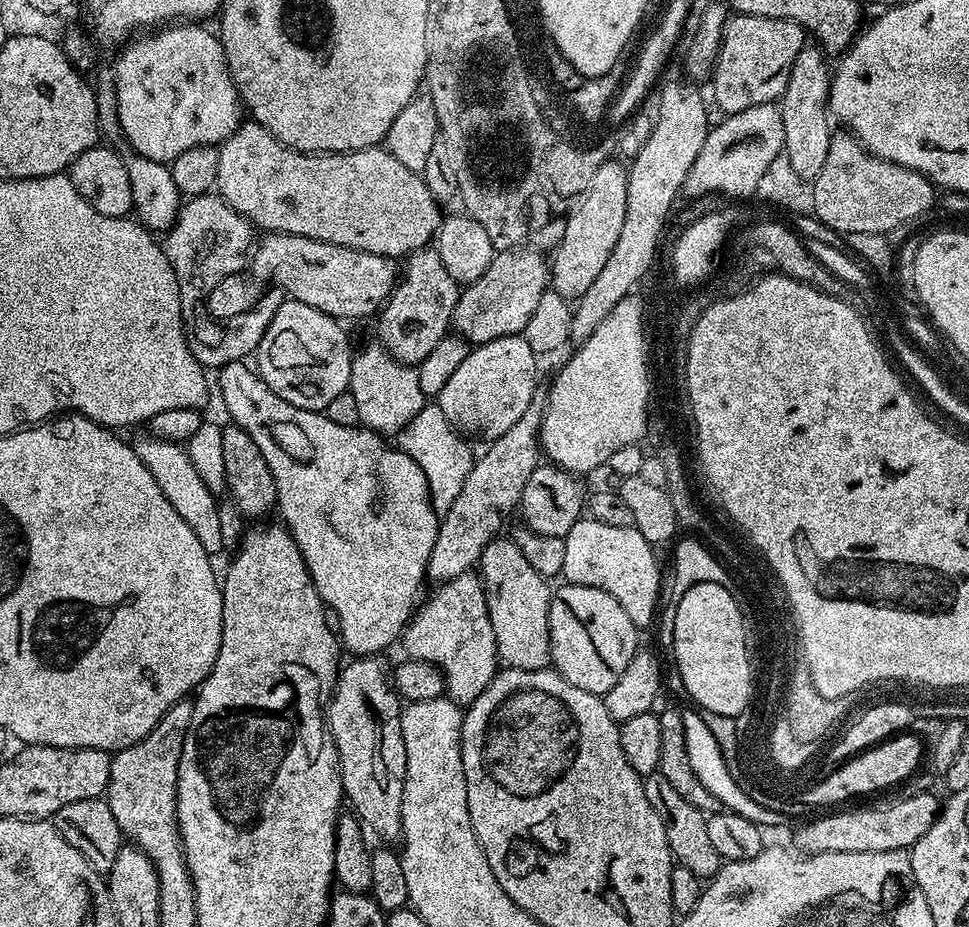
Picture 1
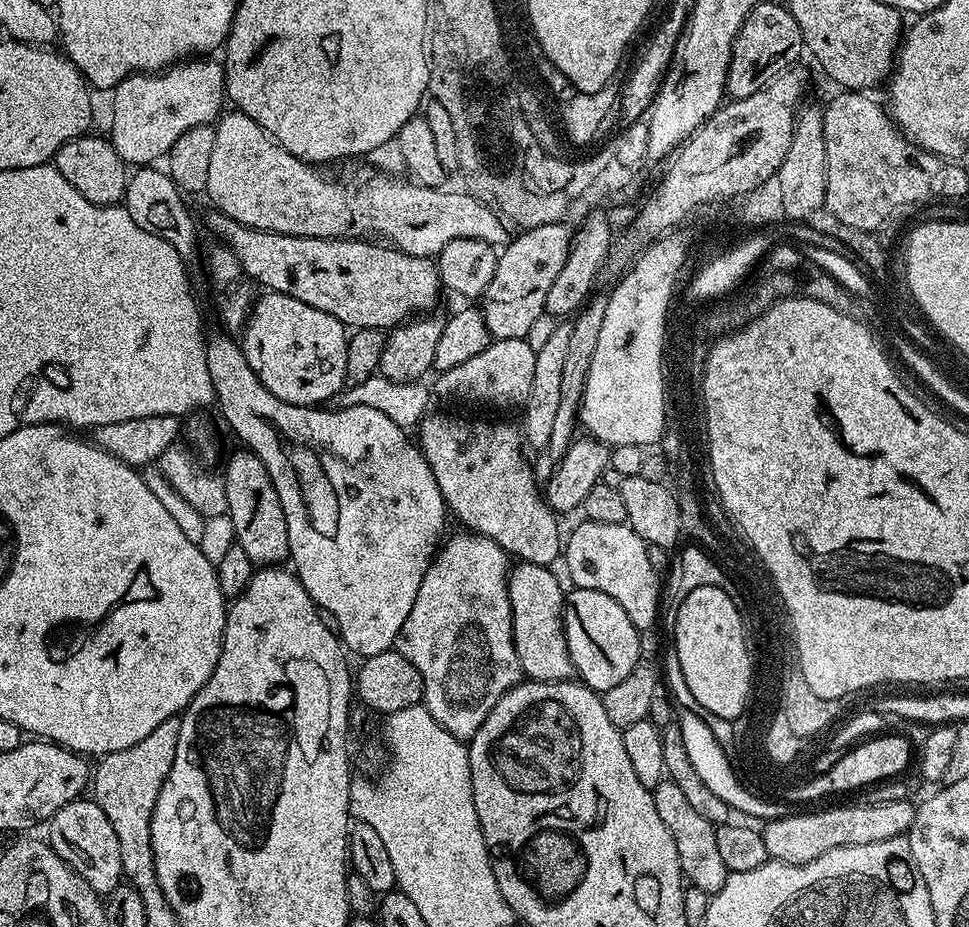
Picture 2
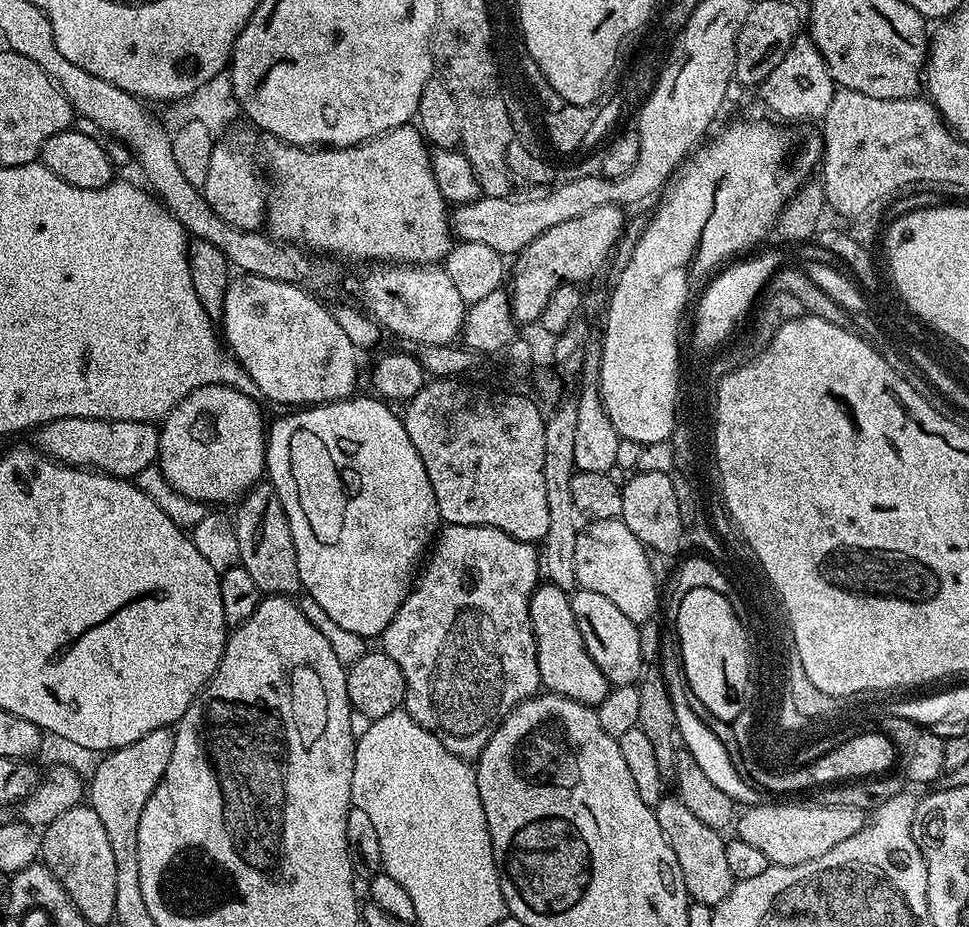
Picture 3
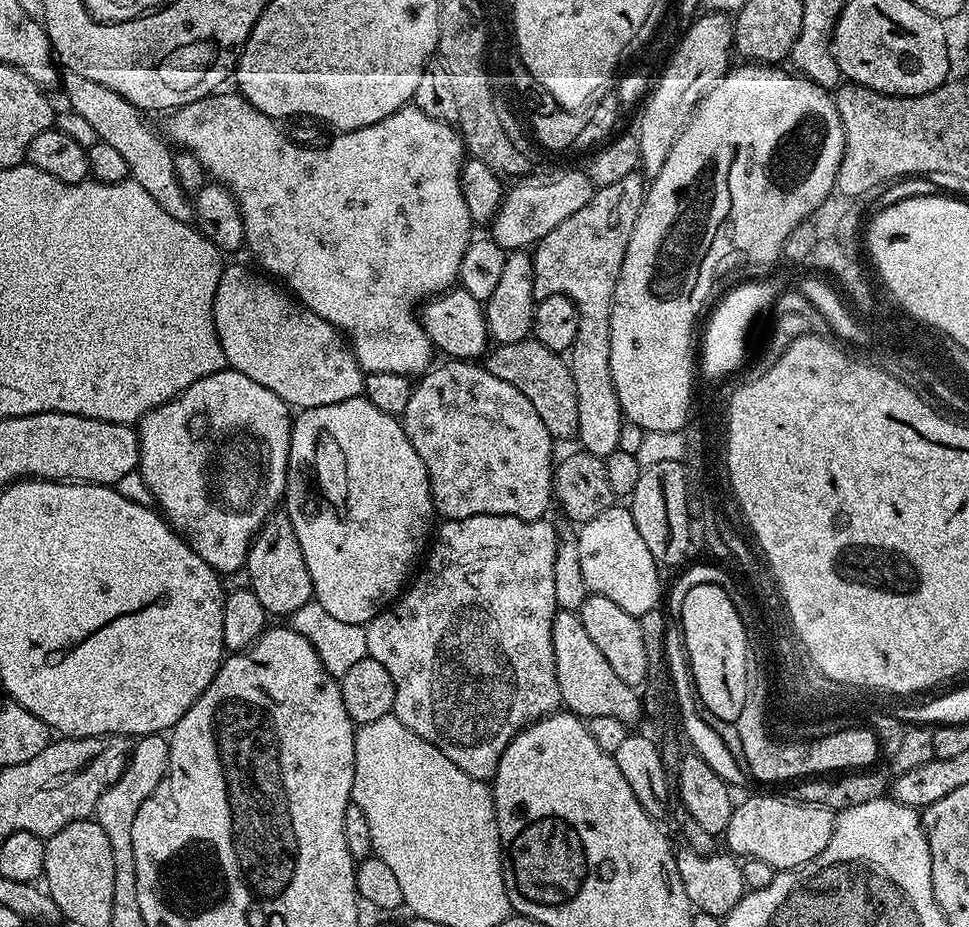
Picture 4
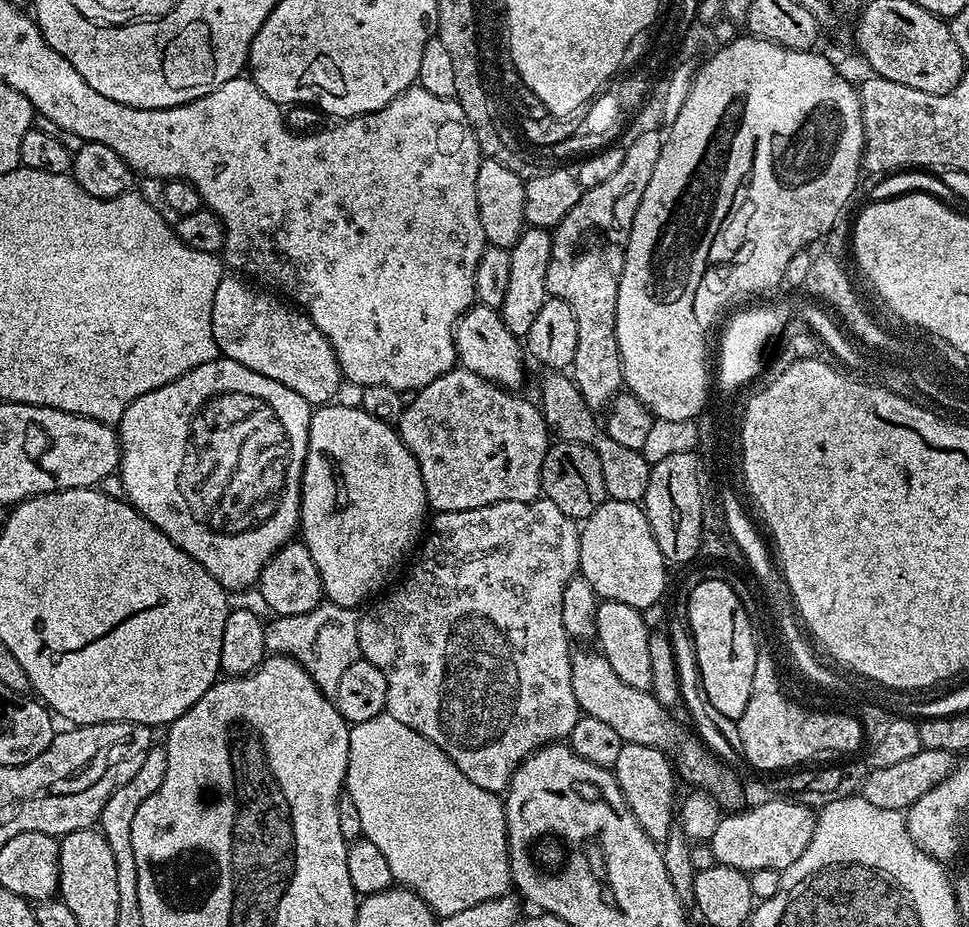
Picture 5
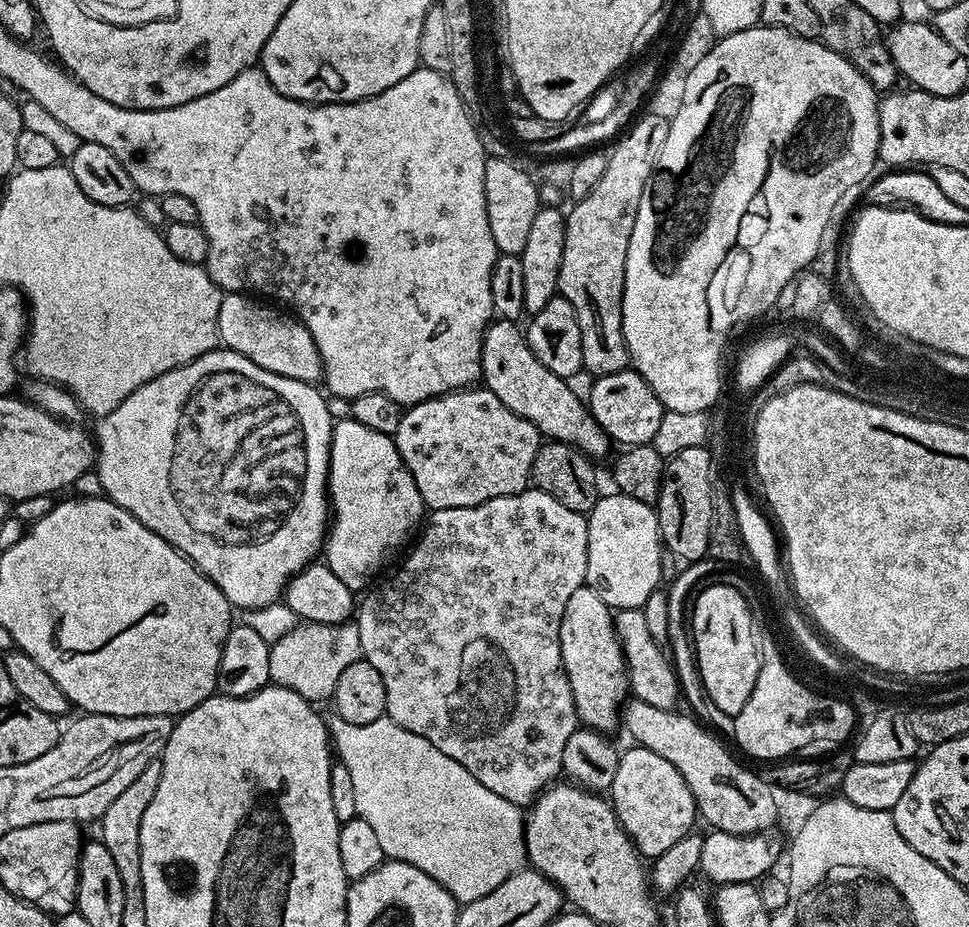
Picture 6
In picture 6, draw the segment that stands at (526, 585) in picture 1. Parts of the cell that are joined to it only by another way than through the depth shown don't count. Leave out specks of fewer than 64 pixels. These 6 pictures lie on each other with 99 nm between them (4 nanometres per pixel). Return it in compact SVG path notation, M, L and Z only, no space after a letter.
M632 698L625 703L622 709L622 728L633 736L635 743L646 750L654 750L654 754L662 754L666 762L674 765L674 770L686 778L686 786L690 786L690 794L694 794L696 810L701 821L712 824L717 832L734 834L735 836L754 836L767 833L767 828L776 824L776 815L780 808L776 805L777 793L772 785L767 784L759 771L751 772L744 764L739 764L728 753L728 748L707 727L700 728L701 721L687 716L681 710L658 710L658 706L646 706L646 702Z

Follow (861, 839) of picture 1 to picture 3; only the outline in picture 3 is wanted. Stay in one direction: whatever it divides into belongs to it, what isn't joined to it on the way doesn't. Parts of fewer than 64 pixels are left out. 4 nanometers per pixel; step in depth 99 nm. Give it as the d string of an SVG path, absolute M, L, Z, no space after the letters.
M761 802L745 807L739 813L734 824L734 832L742 842L750 842L750 846L762 850L762 854L766 854L766 858L772 866L793 868L799 864L822 858L822 854L834 850L834 846L838 846L838 842L846 842L846 838L854 838L854 834L858 834L858 830L862 830L865 823L865 809L854 806L826 806L819 802L813 802L813 804L767 804L767 802Z

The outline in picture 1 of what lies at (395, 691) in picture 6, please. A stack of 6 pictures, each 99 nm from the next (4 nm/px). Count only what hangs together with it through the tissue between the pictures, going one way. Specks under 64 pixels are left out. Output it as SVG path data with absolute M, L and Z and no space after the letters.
M475 571L443 581L437 588L440 589L425 604L423 601L408 621L408 627L402 633L402 645L411 659L436 665L444 675L447 699L453 700L457 706L467 706L474 703L486 686L490 686L498 671L494 627L487 612L487 594Z

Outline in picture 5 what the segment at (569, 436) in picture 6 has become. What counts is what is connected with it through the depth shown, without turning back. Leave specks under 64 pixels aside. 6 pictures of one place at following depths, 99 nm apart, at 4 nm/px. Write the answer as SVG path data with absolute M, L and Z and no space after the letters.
M479 302L473 303L472 307L466 309L458 318L456 329L452 331L452 341L456 343L459 367L469 368L474 374L491 380L501 388L523 389L520 388L524 384L525 357L522 355L522 344L518 337L506 330L506 322L497 309Z

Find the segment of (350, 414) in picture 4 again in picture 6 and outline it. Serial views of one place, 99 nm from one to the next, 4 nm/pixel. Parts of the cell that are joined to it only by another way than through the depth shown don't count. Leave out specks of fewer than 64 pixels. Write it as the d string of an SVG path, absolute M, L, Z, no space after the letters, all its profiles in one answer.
M350 418L337 419L332 425L328 498L330 523L322 549L322 560L330 570L334 570L339 581L353 590L367 589L381 575L380 567L404 543L409 543L410 537L426 516L422 494L418 494L418 486L414 486L414 478L410 470L406 470L406 462L402 462L402 454L398 454L395 439L386 434L378 434L378 430L370 430L367 426L362 426L362 422L354 422Z

